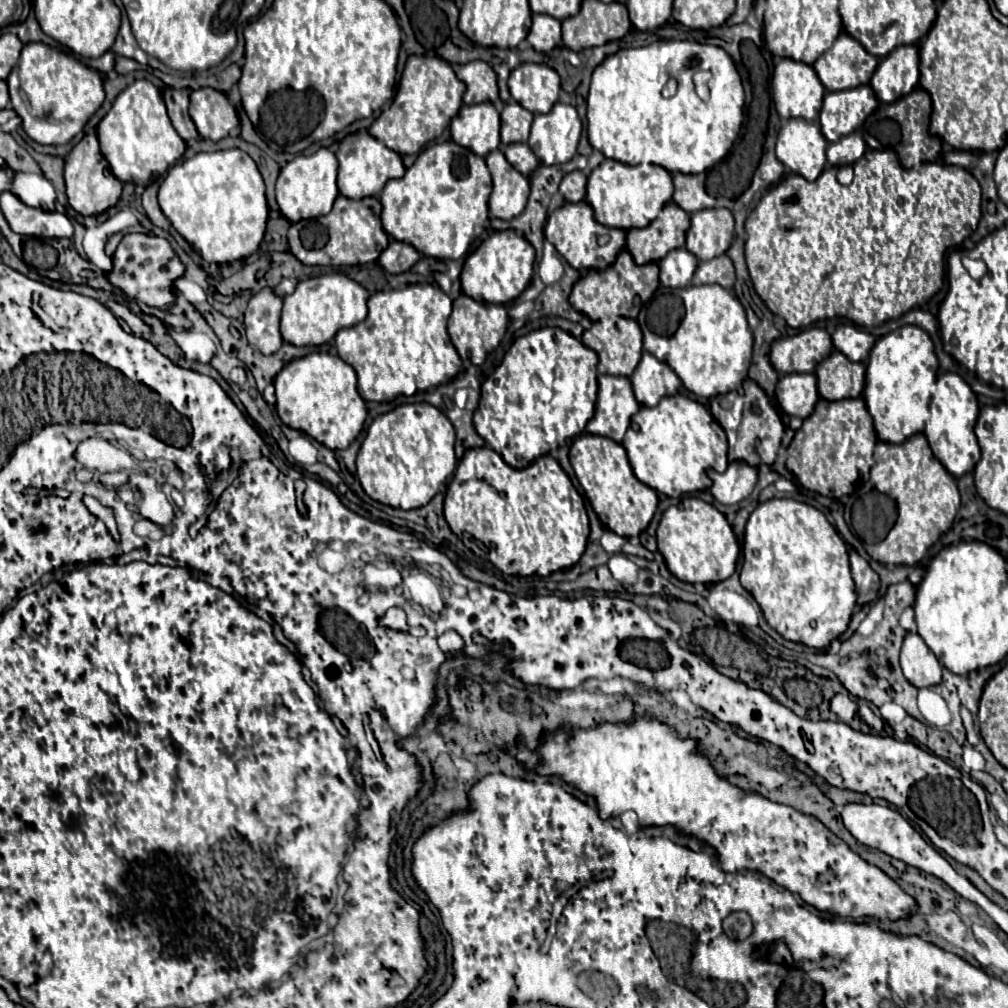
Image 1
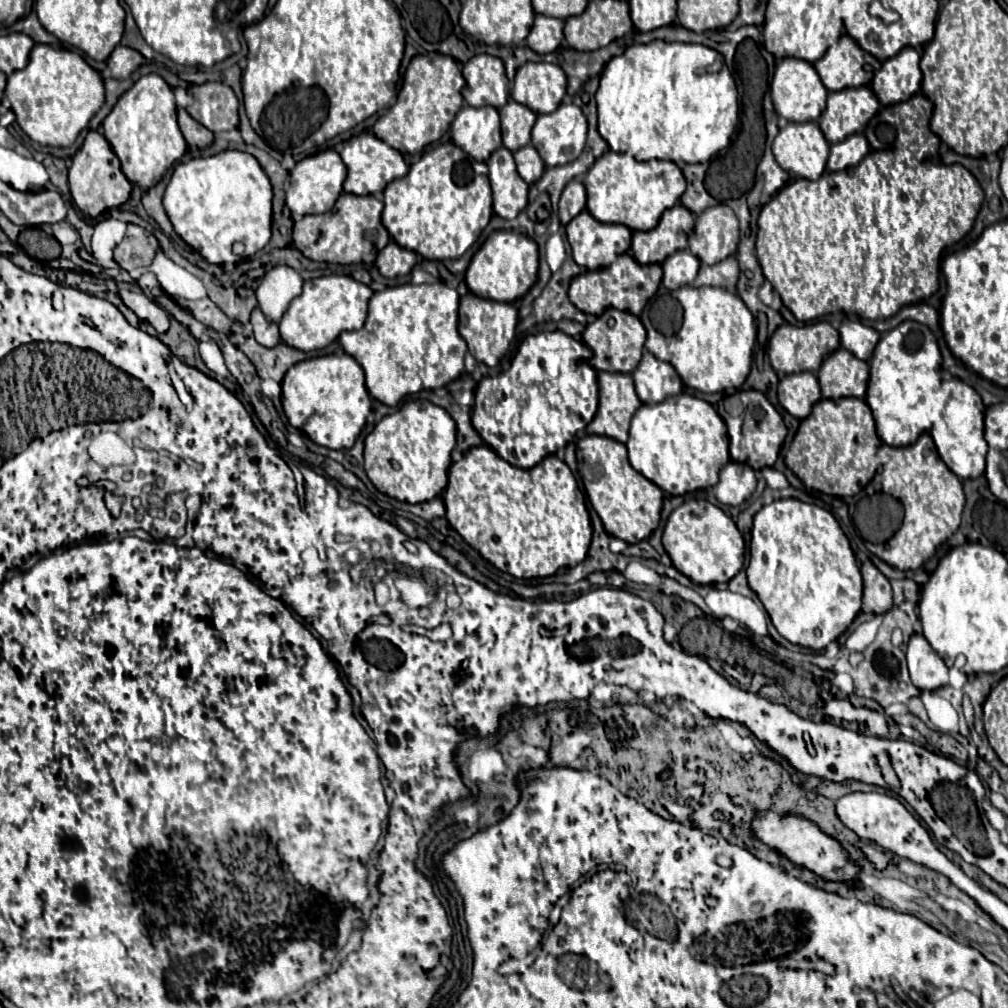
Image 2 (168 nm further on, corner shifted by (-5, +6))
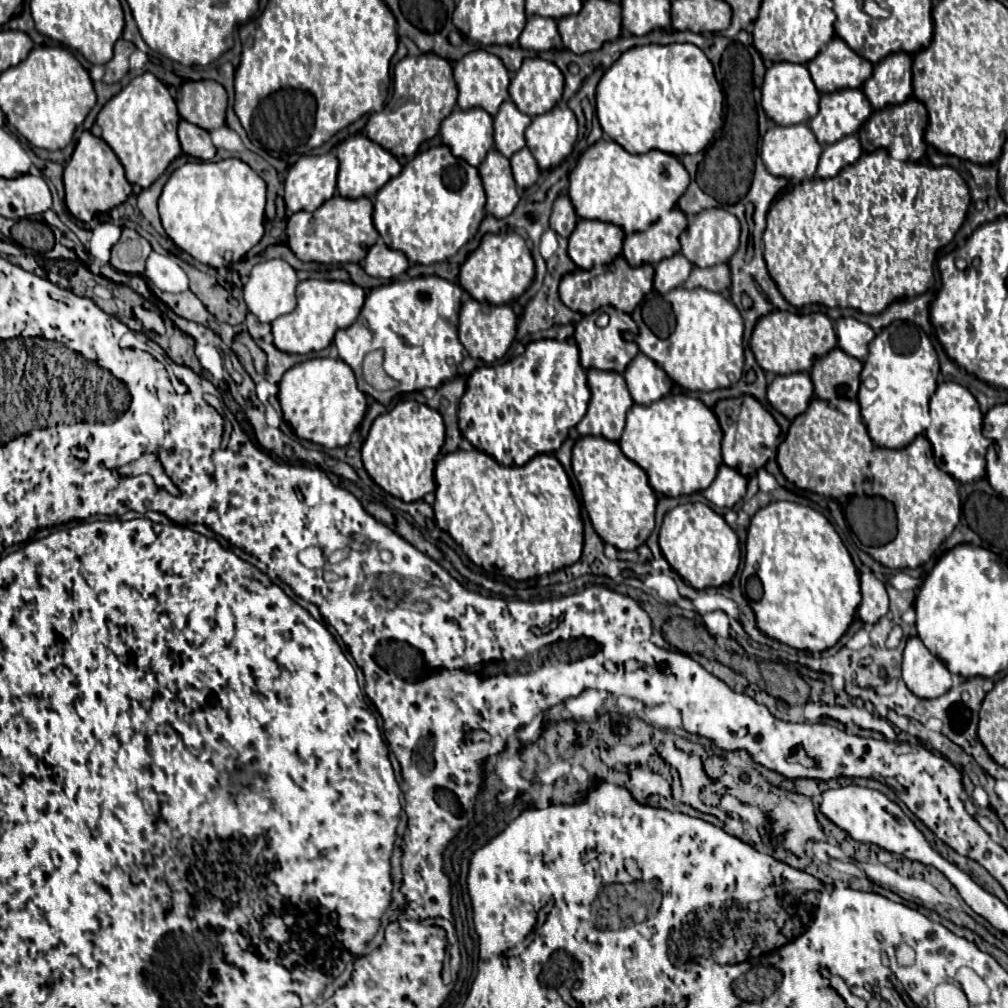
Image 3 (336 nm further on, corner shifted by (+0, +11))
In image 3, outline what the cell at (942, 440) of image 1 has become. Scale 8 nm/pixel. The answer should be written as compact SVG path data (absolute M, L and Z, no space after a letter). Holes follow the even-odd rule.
M954 381L940 383L930 399L930 417L932 423L926 431L926 437L932 443L936 465L960 483L972 483L976 479L982 479L986 473L984 455L990 441L982 435L982 411L974 395Z

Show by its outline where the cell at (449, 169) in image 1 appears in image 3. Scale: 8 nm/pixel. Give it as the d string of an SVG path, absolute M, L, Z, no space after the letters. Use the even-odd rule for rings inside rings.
M446 145L430 147L418 153L410 163L404 165L398 177L392 177L376 195L374 201L374 225L390 249L404 251L412 263L438 263L452 257L468 239L474 237L486 215L486 195L478 169L452 155Z

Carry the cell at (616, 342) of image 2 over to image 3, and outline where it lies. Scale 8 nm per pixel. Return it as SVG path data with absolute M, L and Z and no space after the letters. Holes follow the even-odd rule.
M606 307L604 309L610 315L610 323L606 327L598 327L596 325L596 317L598 313L592 315L584 315L584 319L576 325L576 343L580 349L580 365L584 369L588 367L596 367L596 369L604 369L604 371L616 371L622 373L628 363L636 357L638 353L638 345L636 345L636 335L638 335L638 327L634 323L634 319L624 313L624 311L616 311L614 307Z

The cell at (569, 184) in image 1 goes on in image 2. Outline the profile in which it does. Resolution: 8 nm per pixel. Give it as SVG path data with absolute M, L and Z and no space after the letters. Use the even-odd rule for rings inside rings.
M571 180L565 186L565 192L561 194L561 200L559 200L559 222L561 222L561 226L567 226L569 220L573 220L579 212L583 212L585 202L587 202L585 186L579 180Z

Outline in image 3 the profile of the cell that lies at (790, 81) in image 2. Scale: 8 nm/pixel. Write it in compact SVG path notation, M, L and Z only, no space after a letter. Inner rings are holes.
M780 61L766 71L764 85L762 85L762 107L766 115L774 119L778 125L808 123L818 111L818 101L820 101L820 91L816 89L806 65Z

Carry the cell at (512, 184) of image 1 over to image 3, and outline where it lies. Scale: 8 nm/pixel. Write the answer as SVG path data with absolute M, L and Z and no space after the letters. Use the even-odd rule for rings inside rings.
M492 149L484 163L478 167L484 191L486 191L486 211L498 219L508 217L520 201L516 181L512 179L512 169L508 157Z

